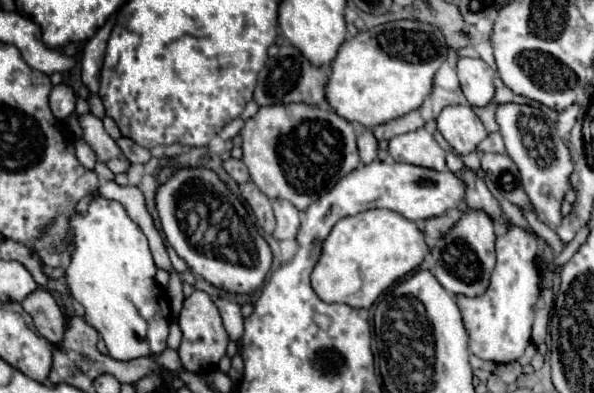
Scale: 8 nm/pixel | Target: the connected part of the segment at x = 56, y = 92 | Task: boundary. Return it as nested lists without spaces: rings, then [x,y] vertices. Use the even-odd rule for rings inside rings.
[[[59,83],[49,95],[49,107],[57,119],[67,119],[75,111],[75,93],[69,85]]]

